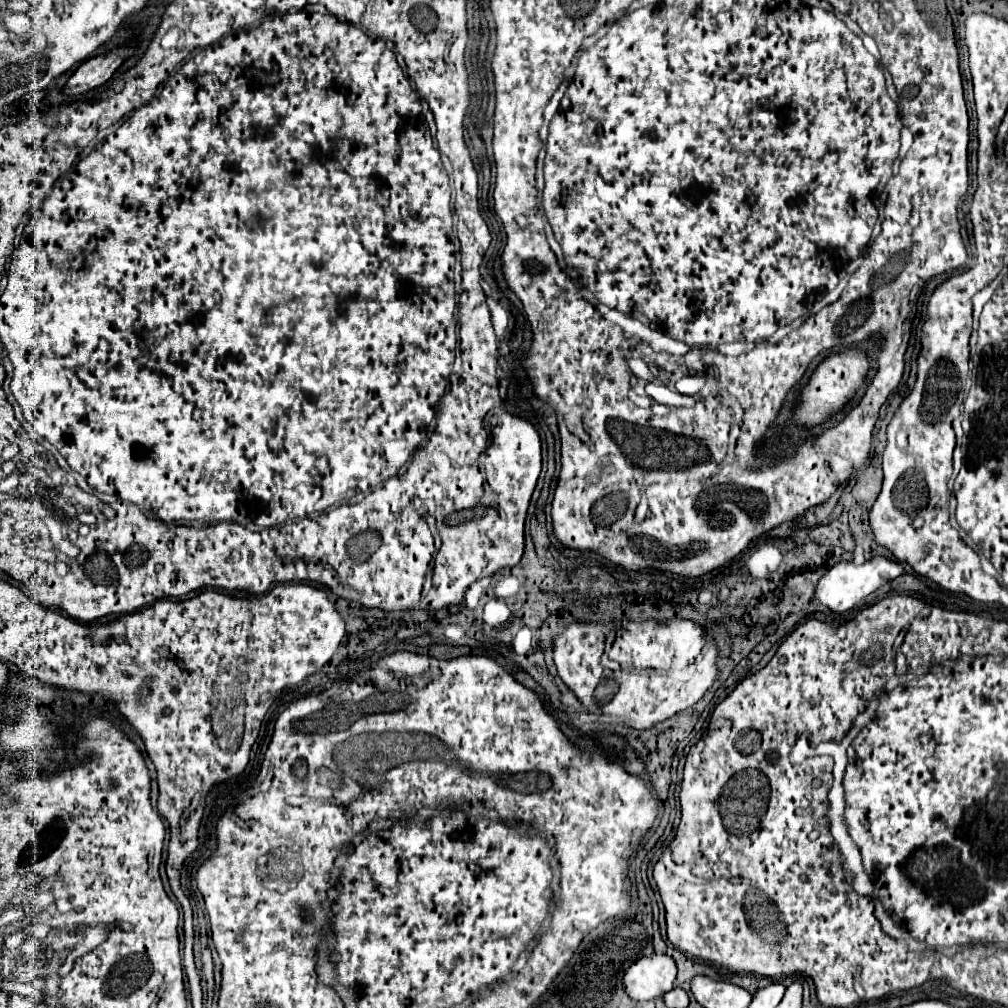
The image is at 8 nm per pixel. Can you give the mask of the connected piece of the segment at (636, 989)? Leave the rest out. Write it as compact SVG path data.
M650 955L634 961L624 973L626 993L636 1001L662 997L674 987L676 963L668 955Z

